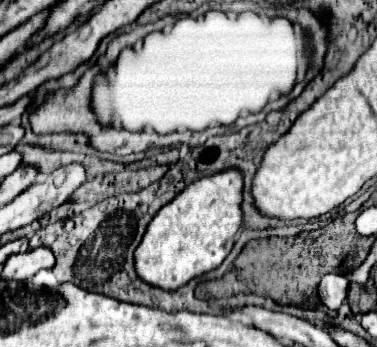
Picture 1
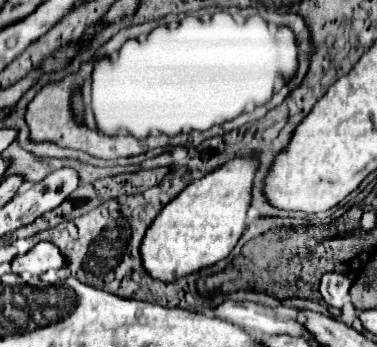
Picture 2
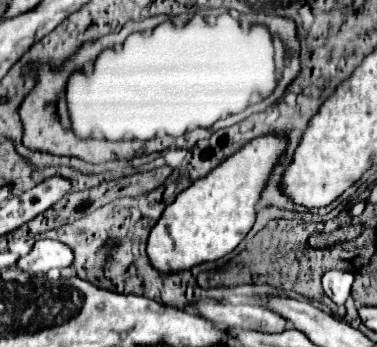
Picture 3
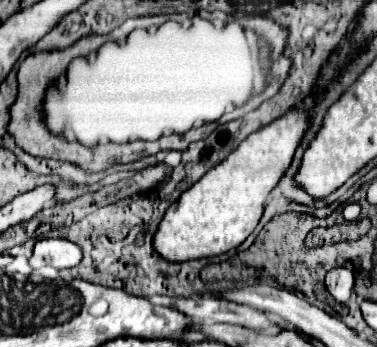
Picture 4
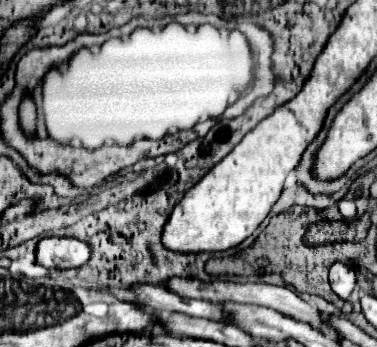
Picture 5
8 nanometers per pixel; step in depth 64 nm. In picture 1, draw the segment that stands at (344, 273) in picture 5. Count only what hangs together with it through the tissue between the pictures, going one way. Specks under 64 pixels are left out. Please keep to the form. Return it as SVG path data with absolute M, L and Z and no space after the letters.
M326 274L318 288L322 304L330 310L338 310L346 302L348 284L350 284L348 278L342 274Z

